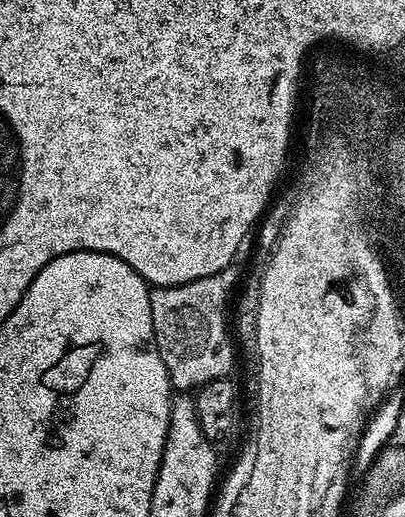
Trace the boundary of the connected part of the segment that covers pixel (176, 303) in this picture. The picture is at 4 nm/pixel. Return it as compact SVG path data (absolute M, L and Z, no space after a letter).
M230 268L187 284L158 286L150 293L153 339L157 342L157 351L167 368L174 391L193 392L211 380L227 378L234 373L233 342L229 339L229 297L237 282L235 271L236 269Z

